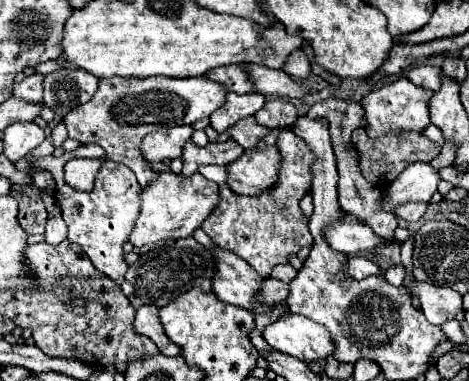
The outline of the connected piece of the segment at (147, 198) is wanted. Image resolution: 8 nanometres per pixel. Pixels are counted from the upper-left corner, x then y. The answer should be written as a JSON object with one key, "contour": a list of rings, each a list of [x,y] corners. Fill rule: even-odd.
{"contour":[[[159,172],[153,182],[141,190],[141,212],[135,220],[129,242],[139,248],[143,244],[151,244],[165,238],[187,238],[193,234],[195,228],[201,226],[207,214],[211,214],[211,210],[217,206],[217,200],[219,186],[203,178],[199,172],[191,178],[175,172]]]}

